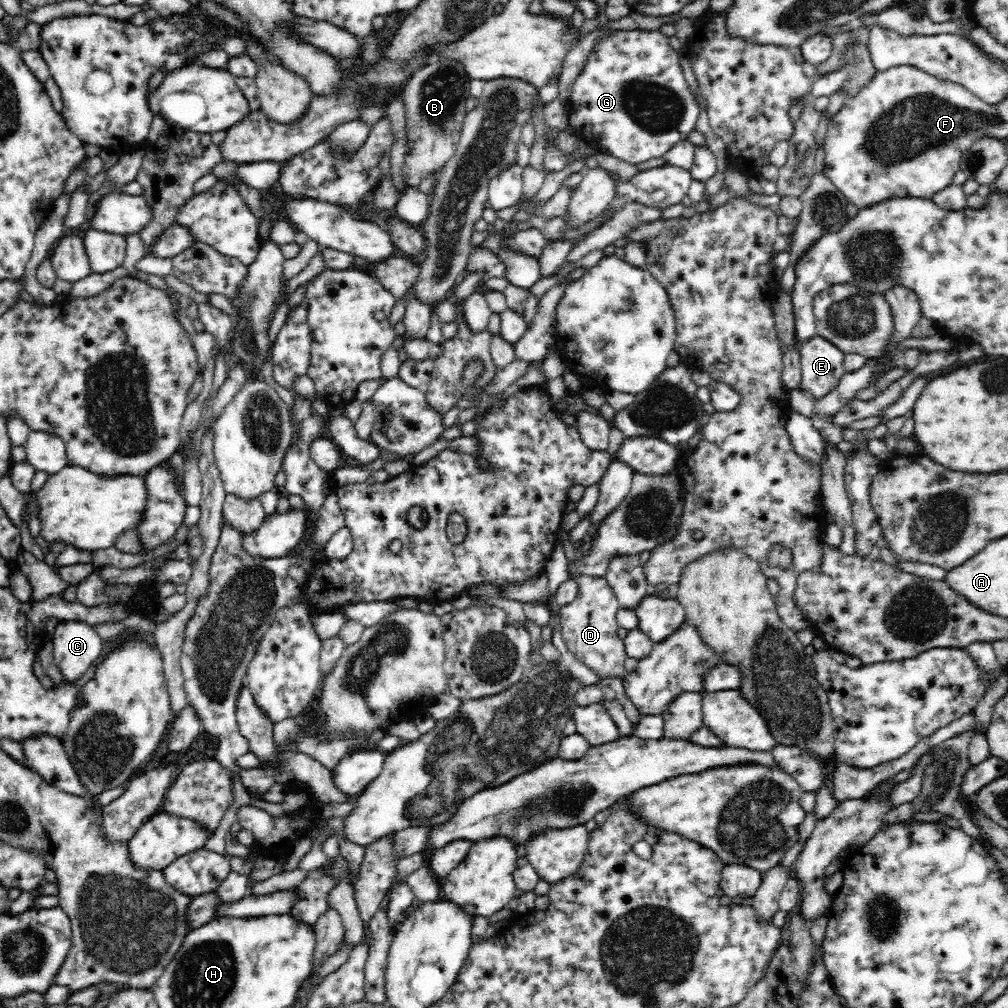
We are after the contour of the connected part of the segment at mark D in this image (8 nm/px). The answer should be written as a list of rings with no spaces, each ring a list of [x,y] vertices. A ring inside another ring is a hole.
[[[575,571],[573,579],[578,585],[578,594],[570,604],[561,607],[556,613],[559,618],[560,635],[568,651],[573,652],[584,666],[594,670],[601,685],[605,687],[607,678],[623,678],[626,674],[624,662],[629,656],[624,639],[618,636],[620,626],[616,618],[621,606],[612,587],[604,578],[578,575]]]

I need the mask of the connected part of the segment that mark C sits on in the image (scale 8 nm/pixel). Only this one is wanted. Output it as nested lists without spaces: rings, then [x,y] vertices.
[[[76,619],[58,621],[51,638],[54,662],[68,680],[68,685],[76,682],[76,678],[80,678],[92,666],[92,663],[102,656],[102,651],[108,648],[108,644],[102,641],[93,625]]]

